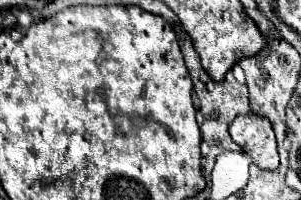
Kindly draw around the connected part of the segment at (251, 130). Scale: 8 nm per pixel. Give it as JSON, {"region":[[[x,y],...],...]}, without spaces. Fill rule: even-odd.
{"region":[[[239,115],[229,127],[229,133],[237,145],[249,153],[253,163],[261,169],[277,169],[279,155],[275,145],[275,133],[269,119],[261,119],[261,115]]]}

